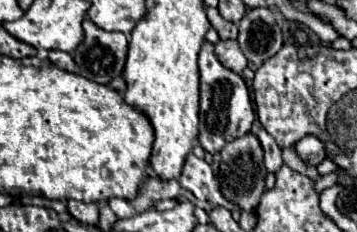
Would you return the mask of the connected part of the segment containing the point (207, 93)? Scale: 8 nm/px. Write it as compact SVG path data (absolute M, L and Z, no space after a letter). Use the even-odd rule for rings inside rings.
M210 42L202 44L198 66L200 66L200 144L210 154L216 154L232 138L241 137L250 132L256 114L242 76L224 68L218 62L214 54L214 44ZM240 101L241 105L244 103L249 105L250 102L250 106L240 108Z

